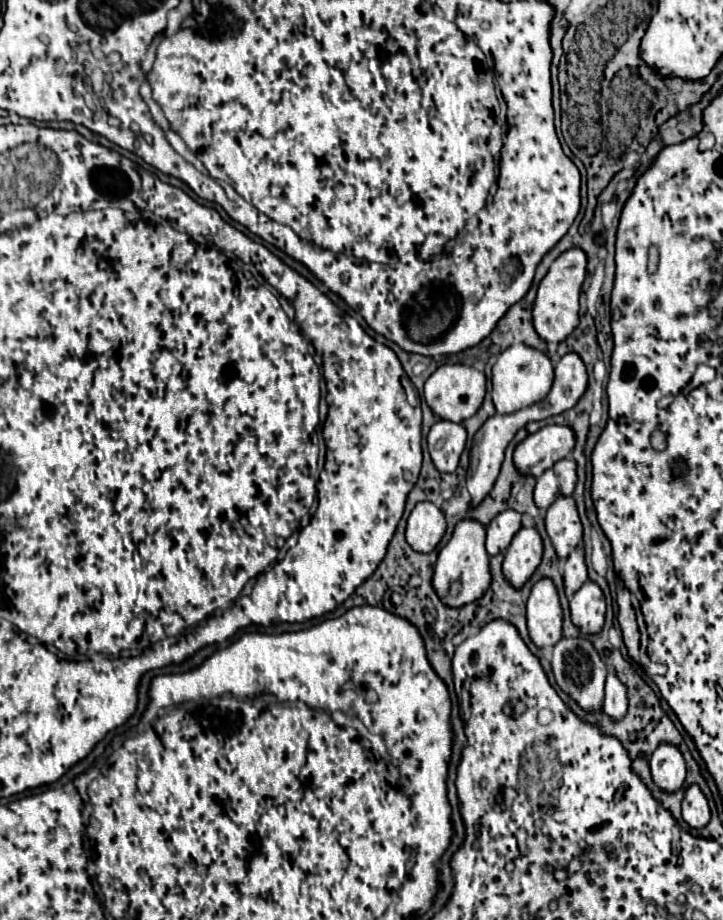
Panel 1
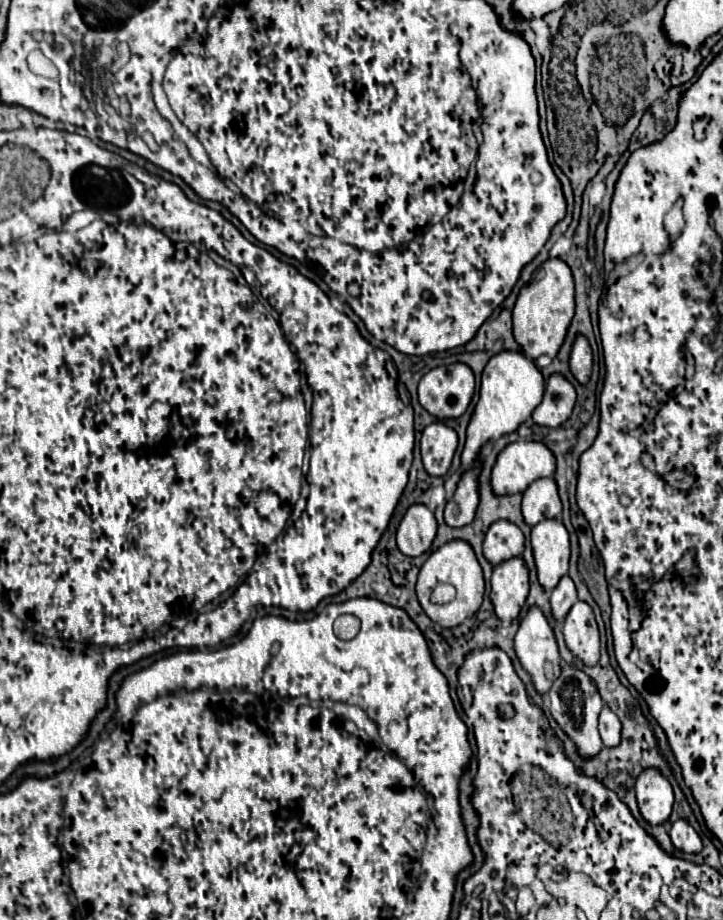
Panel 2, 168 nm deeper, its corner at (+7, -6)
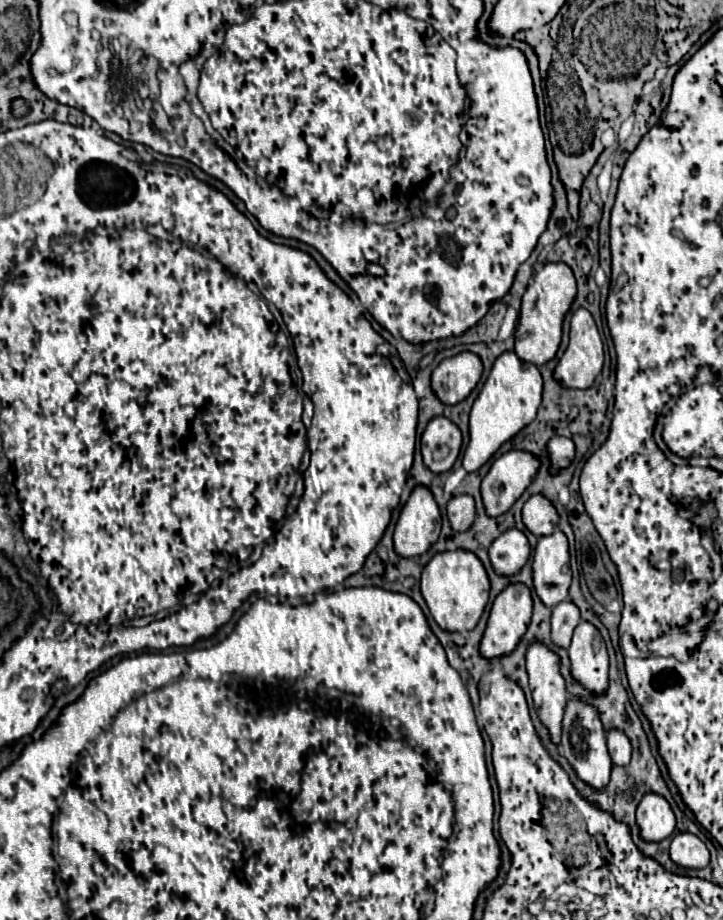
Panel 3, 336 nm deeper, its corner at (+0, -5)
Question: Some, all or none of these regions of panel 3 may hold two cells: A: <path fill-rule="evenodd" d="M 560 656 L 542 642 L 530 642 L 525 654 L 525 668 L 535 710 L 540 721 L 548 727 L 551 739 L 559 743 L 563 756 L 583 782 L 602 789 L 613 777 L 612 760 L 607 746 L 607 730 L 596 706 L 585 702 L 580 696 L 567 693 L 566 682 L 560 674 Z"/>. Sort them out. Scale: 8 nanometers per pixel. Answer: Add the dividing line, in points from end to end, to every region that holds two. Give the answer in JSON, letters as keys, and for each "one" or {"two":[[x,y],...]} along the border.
{"A":{"two":[[568,694],[565,699],[560,722],[559,742]]}}

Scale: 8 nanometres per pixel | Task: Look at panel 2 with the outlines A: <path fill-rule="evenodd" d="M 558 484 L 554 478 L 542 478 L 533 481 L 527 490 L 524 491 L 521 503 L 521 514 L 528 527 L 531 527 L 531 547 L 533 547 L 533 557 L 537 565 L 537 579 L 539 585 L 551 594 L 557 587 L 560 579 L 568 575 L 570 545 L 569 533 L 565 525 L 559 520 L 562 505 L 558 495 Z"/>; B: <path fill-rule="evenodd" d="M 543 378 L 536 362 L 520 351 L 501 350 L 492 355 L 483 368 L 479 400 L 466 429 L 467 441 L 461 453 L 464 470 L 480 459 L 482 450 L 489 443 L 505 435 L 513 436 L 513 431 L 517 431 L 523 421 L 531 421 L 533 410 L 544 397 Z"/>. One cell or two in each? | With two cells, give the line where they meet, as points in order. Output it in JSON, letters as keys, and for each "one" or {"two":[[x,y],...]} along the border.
{"A":{"two":[[558,518],[544,518],[531,528]]},"B":"one"}

